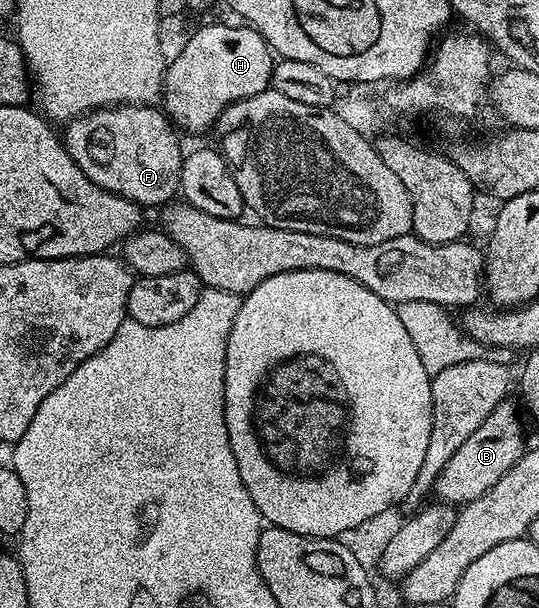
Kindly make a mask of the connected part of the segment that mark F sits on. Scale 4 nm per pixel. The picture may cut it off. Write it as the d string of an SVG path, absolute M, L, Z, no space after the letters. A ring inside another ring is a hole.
M123 103L112 107L99 107L96 111L77 115L75 119L69 120L65 127L66 152L72 157L72 161L76 161L76 165L80 165L80 169L84 169L84 173L92 182L100 185L100 189L130 199L143 209L161 208L179 194L184 150L182 151L182 143L178 140L179 132L157 106Z

